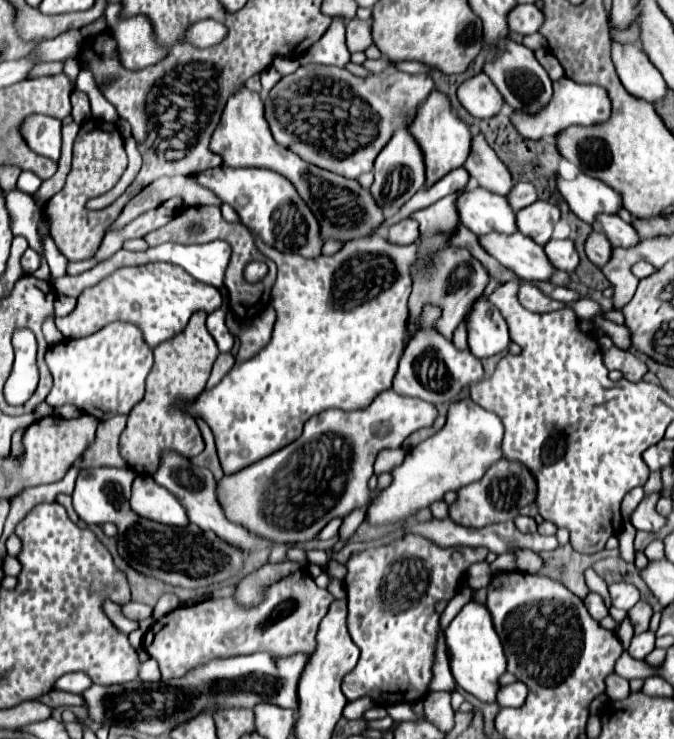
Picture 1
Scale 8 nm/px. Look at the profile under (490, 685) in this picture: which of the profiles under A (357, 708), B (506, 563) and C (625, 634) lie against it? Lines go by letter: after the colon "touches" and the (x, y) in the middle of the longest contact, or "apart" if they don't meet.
A: apart
B: apart
C: apart

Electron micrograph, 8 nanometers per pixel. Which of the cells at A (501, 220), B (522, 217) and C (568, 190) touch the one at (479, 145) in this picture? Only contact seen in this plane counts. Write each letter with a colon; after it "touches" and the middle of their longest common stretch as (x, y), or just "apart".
A: touches (489, 190)
B: apart
C: apart

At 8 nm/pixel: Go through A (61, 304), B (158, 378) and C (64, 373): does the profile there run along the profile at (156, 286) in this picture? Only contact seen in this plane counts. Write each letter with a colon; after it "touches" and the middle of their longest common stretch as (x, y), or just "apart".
A: touches (69, 312)
B: touches (182, 329)
C: touches (110, 323)

